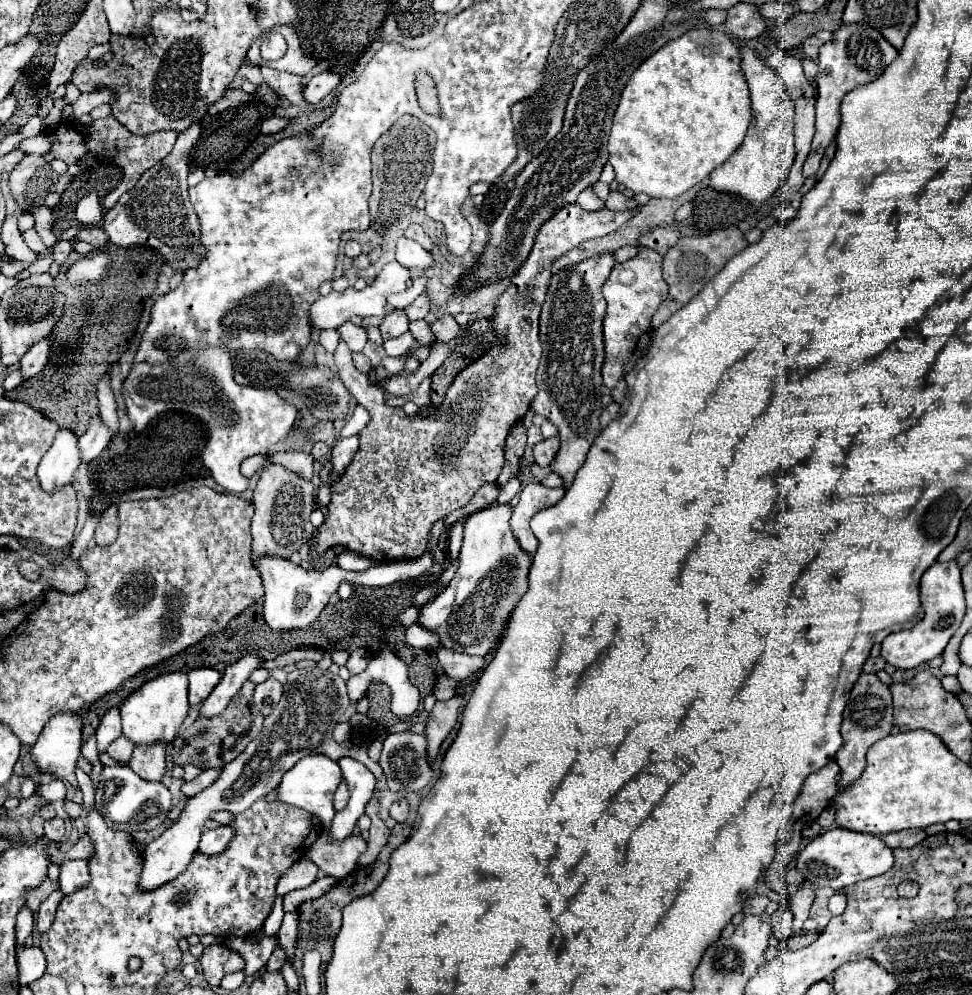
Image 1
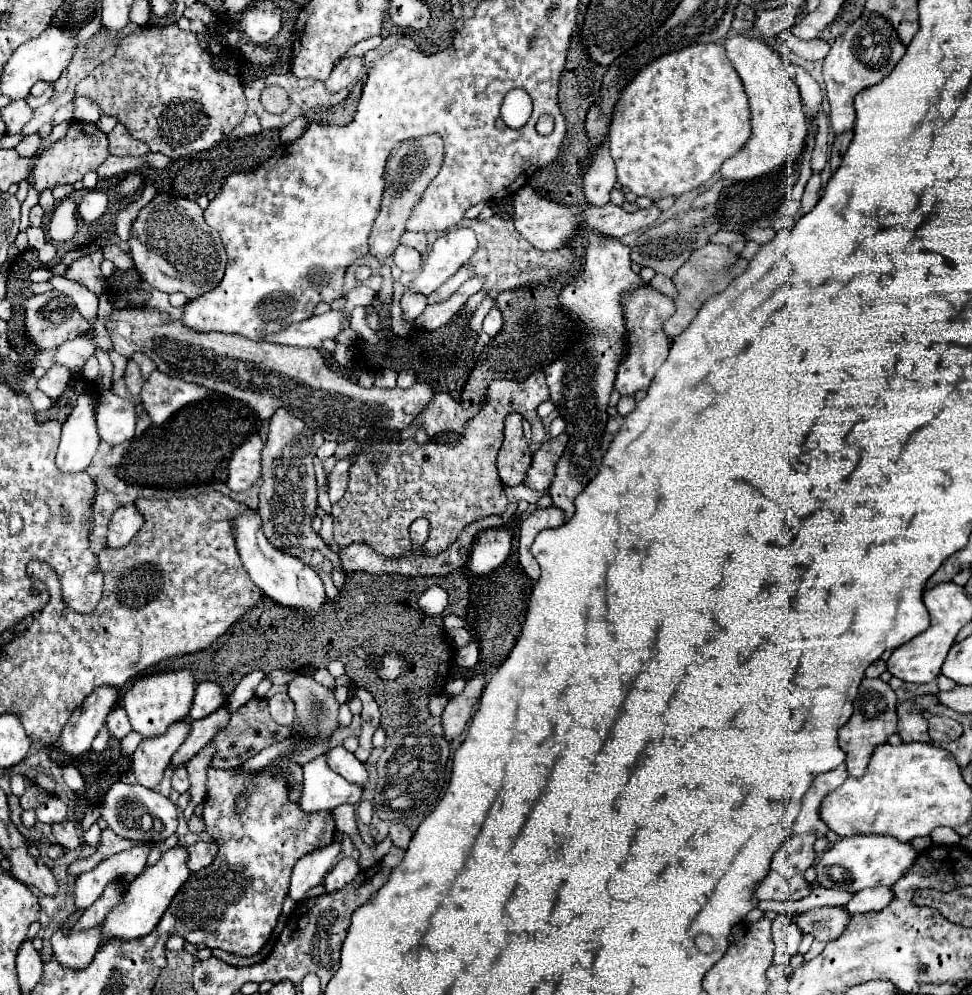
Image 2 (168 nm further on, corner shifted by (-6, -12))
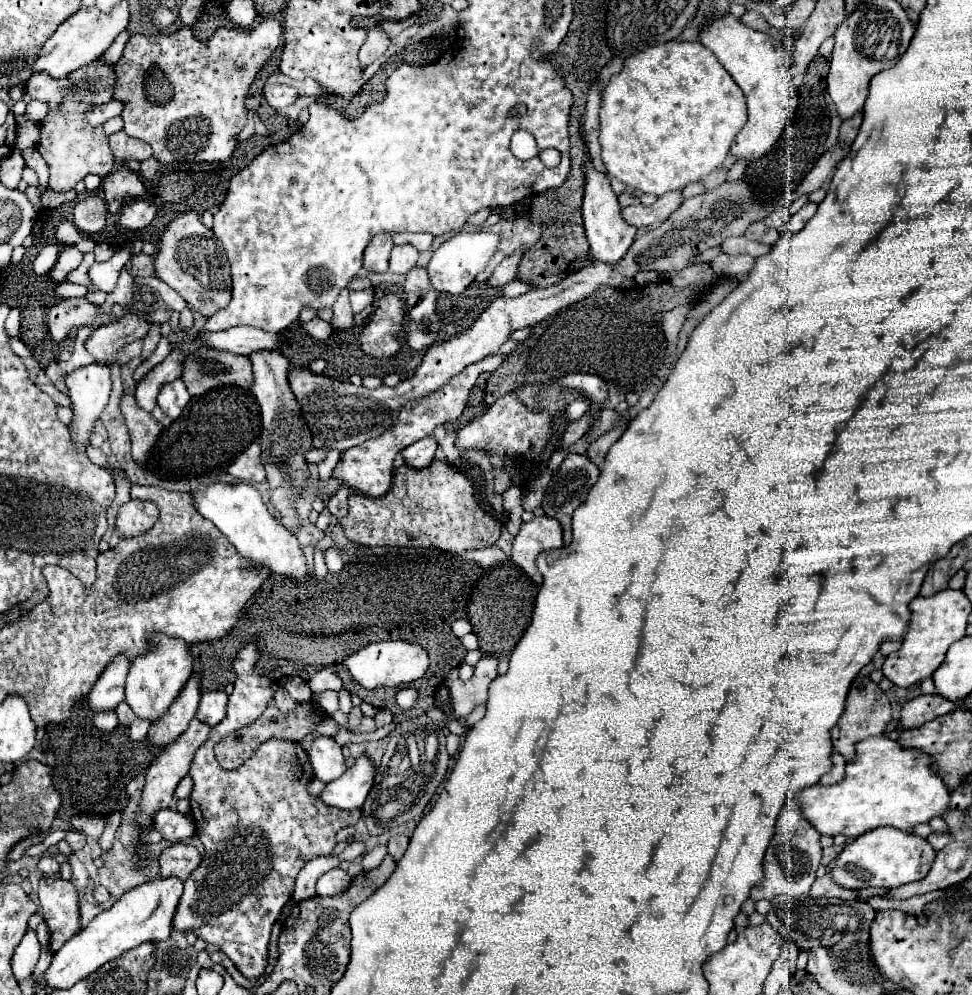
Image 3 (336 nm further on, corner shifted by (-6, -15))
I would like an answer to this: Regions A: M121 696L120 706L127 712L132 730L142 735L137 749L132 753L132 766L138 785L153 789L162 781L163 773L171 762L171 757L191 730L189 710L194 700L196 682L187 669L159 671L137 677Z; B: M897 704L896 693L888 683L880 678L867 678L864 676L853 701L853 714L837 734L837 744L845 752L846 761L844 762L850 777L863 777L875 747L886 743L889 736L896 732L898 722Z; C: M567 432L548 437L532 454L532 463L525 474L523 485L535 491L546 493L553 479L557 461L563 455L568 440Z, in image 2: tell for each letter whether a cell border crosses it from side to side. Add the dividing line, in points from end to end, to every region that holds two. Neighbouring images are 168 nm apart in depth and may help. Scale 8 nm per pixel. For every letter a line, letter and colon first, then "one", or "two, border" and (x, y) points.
A: two, border (188, 716), (181, 720), (176, 720), (161, 734), (143, 738)
B: one
C: one

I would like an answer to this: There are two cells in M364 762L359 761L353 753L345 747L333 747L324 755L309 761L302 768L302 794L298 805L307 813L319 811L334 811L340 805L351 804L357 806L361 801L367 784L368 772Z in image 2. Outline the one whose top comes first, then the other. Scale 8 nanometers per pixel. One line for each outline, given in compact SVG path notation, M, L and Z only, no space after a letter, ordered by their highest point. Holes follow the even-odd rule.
M333 747L324 753L328 769L338 773L350 783L356 783L366 787L368 772L365 770L364 762L359 761L353 753L350 753L345 747Z
M324 755L305 764L302 776L303 791L298 805L307 813L333 812L340 805L357 806L361 801L364 787L328 769Z

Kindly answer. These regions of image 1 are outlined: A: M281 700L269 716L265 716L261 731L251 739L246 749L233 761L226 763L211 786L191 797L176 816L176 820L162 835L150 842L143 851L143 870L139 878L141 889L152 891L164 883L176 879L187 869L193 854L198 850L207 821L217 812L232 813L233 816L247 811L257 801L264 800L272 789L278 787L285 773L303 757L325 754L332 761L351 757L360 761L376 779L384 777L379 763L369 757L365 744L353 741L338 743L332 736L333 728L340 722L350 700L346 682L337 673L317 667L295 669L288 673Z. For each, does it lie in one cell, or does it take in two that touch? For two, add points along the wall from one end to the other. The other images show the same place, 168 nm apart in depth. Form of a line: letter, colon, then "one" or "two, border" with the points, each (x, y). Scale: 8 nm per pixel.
A: one

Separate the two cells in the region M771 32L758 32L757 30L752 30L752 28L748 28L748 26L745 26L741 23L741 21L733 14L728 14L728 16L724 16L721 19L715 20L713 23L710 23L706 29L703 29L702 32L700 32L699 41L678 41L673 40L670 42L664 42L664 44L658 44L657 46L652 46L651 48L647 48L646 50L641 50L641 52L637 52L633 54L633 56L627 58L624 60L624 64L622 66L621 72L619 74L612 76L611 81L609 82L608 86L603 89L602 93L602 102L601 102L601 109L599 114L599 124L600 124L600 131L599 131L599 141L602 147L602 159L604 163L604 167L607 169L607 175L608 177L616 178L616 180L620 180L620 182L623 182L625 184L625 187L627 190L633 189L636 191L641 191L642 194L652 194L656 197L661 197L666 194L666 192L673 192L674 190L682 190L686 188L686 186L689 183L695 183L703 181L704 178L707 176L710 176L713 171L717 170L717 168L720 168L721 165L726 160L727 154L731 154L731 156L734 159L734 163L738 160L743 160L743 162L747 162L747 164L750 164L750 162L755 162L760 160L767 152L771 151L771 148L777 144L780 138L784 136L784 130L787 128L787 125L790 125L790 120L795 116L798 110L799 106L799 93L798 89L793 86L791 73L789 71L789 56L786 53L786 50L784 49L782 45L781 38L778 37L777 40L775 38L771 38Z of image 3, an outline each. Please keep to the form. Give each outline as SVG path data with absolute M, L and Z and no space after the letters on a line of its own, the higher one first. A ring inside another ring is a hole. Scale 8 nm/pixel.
M728 14L721 19L710 23L706 29L700 32L699 41L705 48L708 48L725 70L731 74L733 80L745 96L746 105L748 108L748 119L743 129L740 129L737 136L735 136L730 147L730 154L734 159L734 163L738 160L743 162L755 162L760 160L771 148L777 144L780 138L784 136L784 130L787 125L790 125L790 120L795 116L799 106L798 89L793 86L791 73L789 71L789 56L782 45L781 38L771 38L771 32L758 32L752 30L741 23L741 21L733 14Z
M673 40L652 46L625 59L621 72L612 76L608 86L603 89L599 114L600 131L598 136L602 147L604 167L607 169L608 177L613 177L623 182L627 190L633 189L641 191L642 194L652 194L656 197L661 197L666 192L682 190L689 183L703 181L704 178L710 176L713 171L721 167L726 160L727 154L730 153L731 143L740 129L743 129L743 125L745 125L747 119L748 108L743 91L737 86L731 74L717 60L715 54L712 54L708 48L705 48L700 41Z

